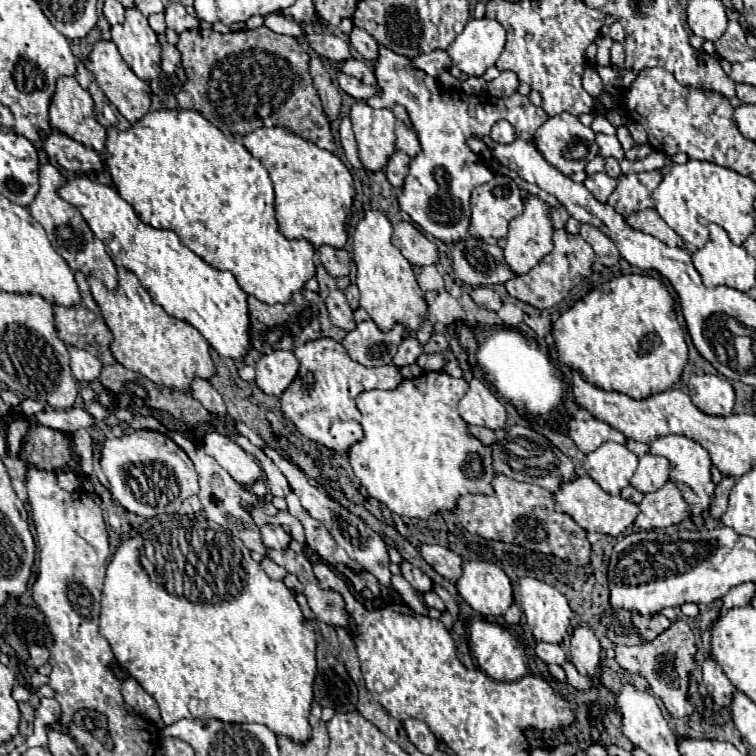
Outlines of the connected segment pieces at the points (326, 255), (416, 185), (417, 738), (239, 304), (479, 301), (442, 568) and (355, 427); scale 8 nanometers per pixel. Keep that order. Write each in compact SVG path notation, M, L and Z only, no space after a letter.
M322 245L318 247L320 253L320 261L326 267L326 271L334 277L342 277L348 275L350 271L350 255L346 249L336 249L330 245Z
M380 45L374 73L380 91L366 103L374 109L378 109L380 103L404 105L422 147L410 163L410 173L398 197L400 209L406 211L424 233L444 243L466 239L470 223L470 193L476 185L494 177L492 169L468 147L466 141L472 137L486 137L498 119L520 121L520 135L534 137L548 115L542 107L532 105L530 99L518 91L510 97L492 97L488 93L476 97L464 91L444 89L436 77L422 73L408 57L394 53L384 45Z
M408 719L404 721L404 729L408 733L408 739L418 747L418 751L432 755L438 749L438 739L434 737L434 733L428 729L426 723L418 719Z
M74 177L68 179L58 193L64 201L78 207L94 235L106 245L112 261L136 273L156 305L168 315L196 327L220 357L244 361L252 349L248 295L230 271L220 271L208 265L192 249L180 243L174 231L154 229L142 223L132 205L106 185L94 183L86 177Z
M474 287L470 297L474 299L474 303L482 309L490 309L490 311L498 311L502 307L502 301L498 297L496 291L492 291L490 287Z
M420 545L420 555L422 559L444 579L456 581L462 575L462 559L454 551L442 545Z
M334 339L308 341L300 345L294 355L300 361L300 371L280 397L282 411L304 437L338 453L348 451L352 443L362 439L360 413L354 403L356 395L366 389L394 389L394 385L402 381L402 375L394 365L364 367Z

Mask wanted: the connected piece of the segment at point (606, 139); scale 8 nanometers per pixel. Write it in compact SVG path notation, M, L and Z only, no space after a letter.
M598 133L596 135L596 143L598 143L598 147L600 147L600 155L602 157L614 157L614 159L624 159L624 149L622 149L622 145L620 145L620 141L618 141L618 137L616 135L602 135L602 133Z

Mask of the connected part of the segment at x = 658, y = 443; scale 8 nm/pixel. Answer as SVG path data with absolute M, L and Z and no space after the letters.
M666 435L666 437L658 437L656 441L650 443L650 453L652 455L662 455L662 457L666 457L670 461L670 465L672 465L670 481L686 485L686 487L680 487L680 489L682 489L686 501L690 503L692 517L696 521L702 521L700 515L702 515L702 511L708 509L712 491L714 491L714 483L710 479L710 467L712 467L712 463L710 463L708 451L702 445L698 445L696 441L692 441L692 439L684 437L684 435Z

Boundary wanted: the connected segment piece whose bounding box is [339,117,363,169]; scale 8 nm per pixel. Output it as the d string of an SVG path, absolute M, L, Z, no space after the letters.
M348 117L340 120L339 135L342 148L349 163L356 169L362 168L358 156L357 143L352 130L352 124Z

